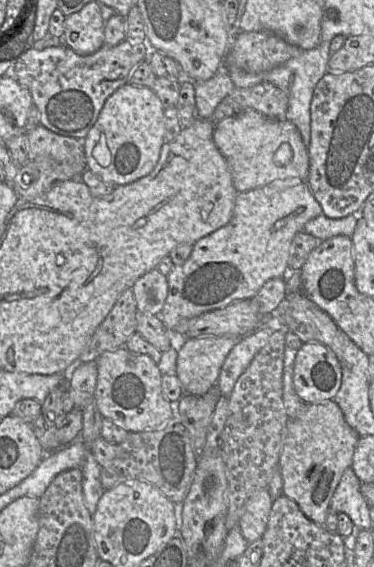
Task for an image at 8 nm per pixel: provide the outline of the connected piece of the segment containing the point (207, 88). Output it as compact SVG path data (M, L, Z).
M224 62L213 77L195 83L197 115L203 119L211 119L218 104L236 89Z

